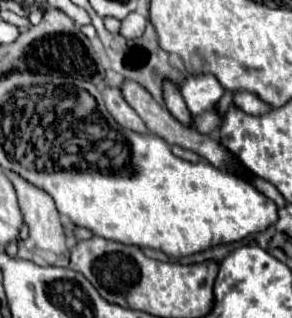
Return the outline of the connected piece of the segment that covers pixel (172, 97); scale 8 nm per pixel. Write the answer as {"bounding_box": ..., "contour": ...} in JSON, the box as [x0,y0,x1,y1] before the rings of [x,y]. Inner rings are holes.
{"bounding_box":[164,81,194,127],"contour":[[[170,81],[164,83],[164,99],[166,99],[168,111],[170,111],[182,125],[188,125],[188,127],[190,127],[192,121],[194,121],[194,117],[190,115],[190,111],[186,111],[186,103],[184,103],[178,87],[176,87],[174,83],[170,83]]]}

